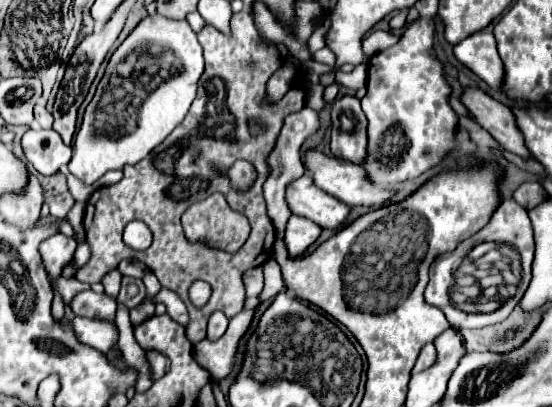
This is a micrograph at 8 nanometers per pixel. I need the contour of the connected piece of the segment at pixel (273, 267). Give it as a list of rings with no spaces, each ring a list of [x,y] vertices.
[[[270,258],[264,266],[264,290],[260,294],[262,300],[268,300],[268,298],[274,298],[282,288],[284,288],[284,282],[282,282],[282,274],[280,274],[280,266],[274,258]]]

